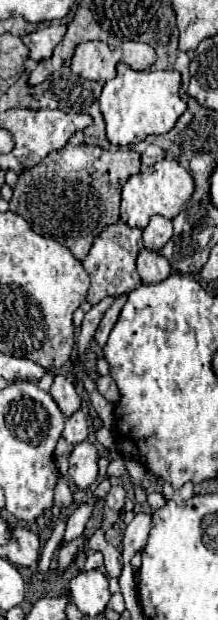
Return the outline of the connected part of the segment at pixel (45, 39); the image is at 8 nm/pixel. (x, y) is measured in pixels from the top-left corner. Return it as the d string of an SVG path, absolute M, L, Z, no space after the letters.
M50 25L50 27L42 27L34 33L24 35L24 43L30 49L30 59L34 61L42 61L42 59L50 59L54 47L62 41L66 33L66 25Z

